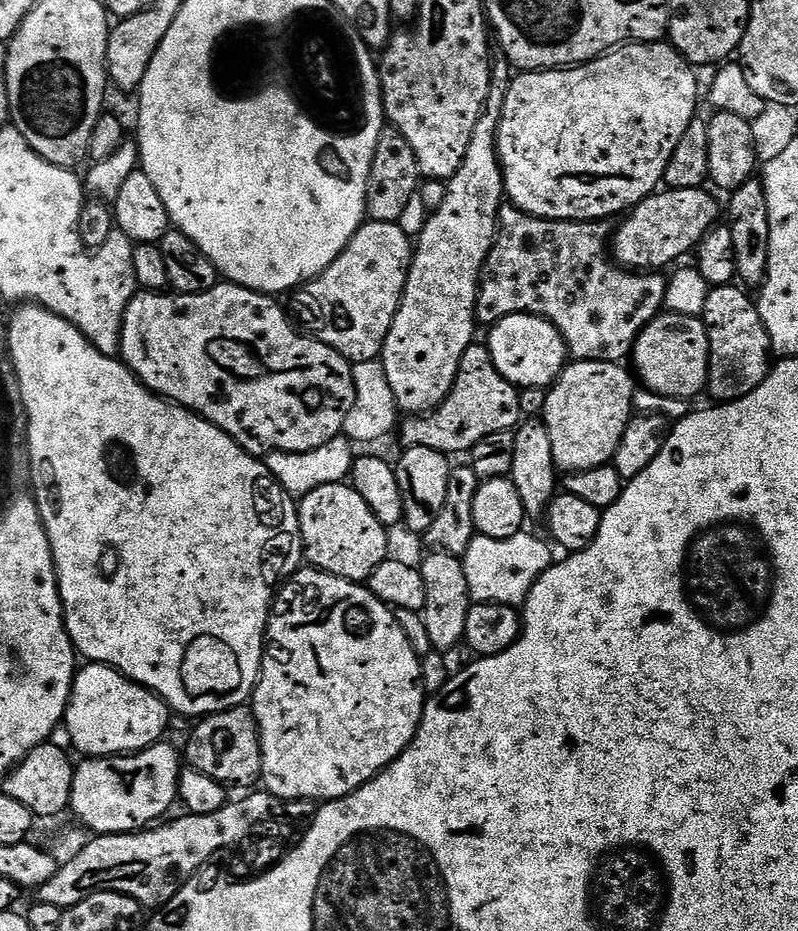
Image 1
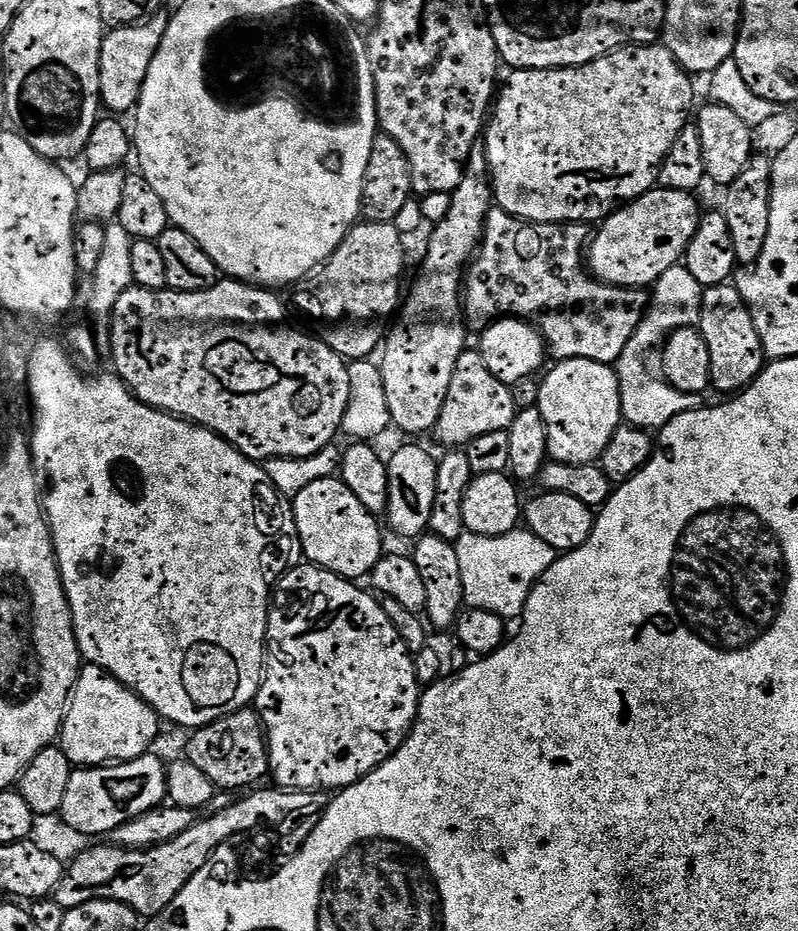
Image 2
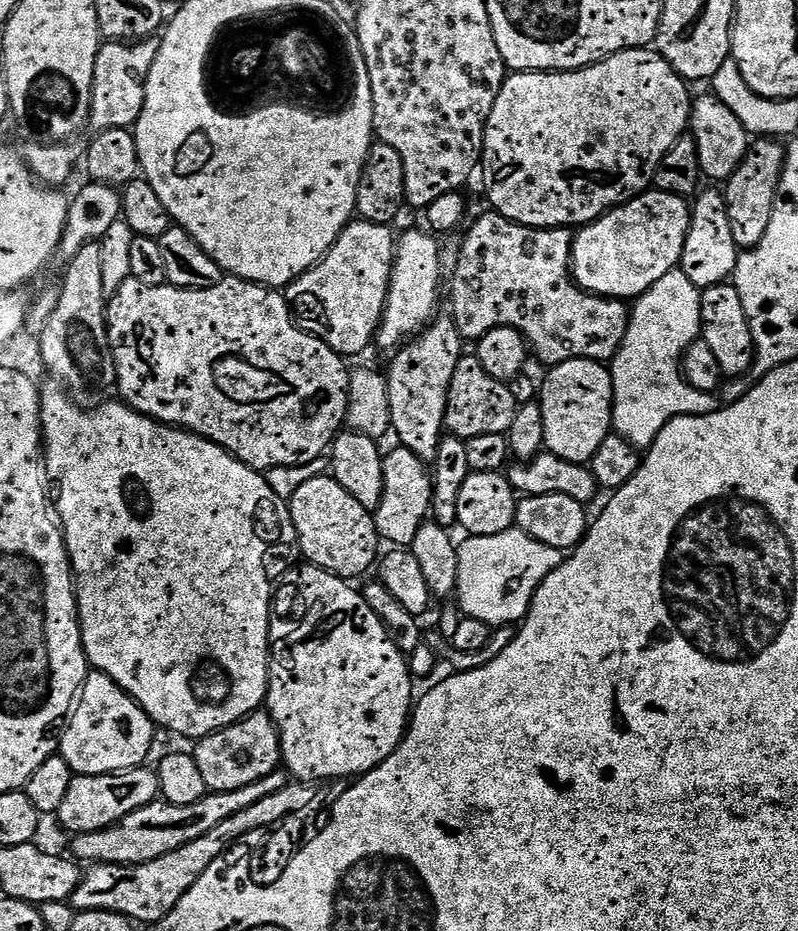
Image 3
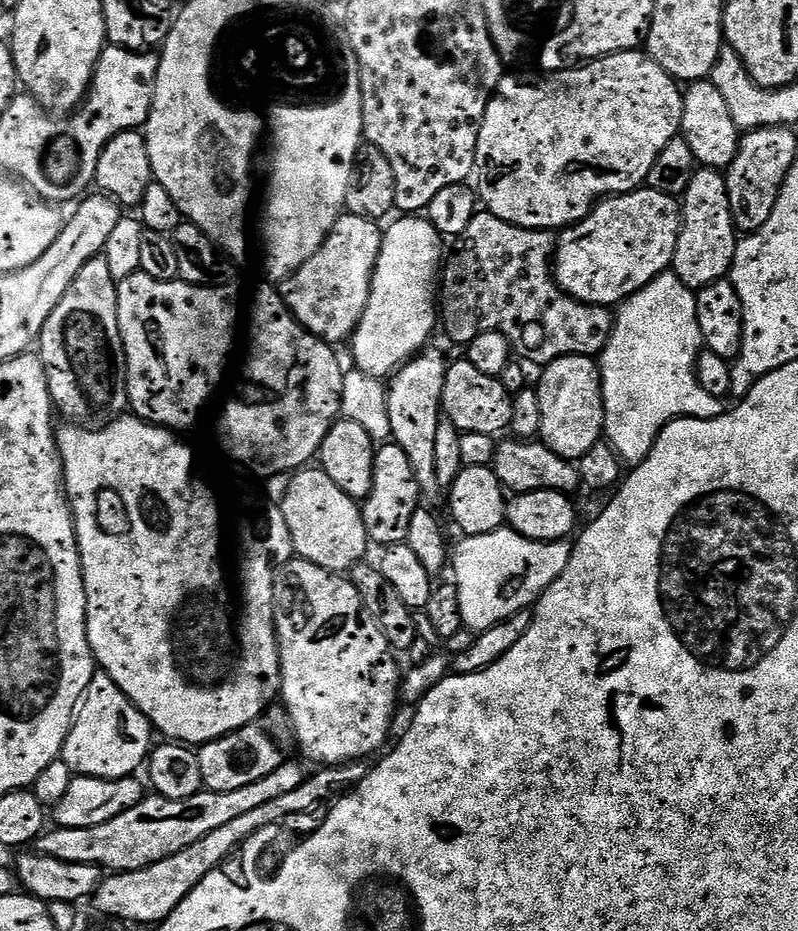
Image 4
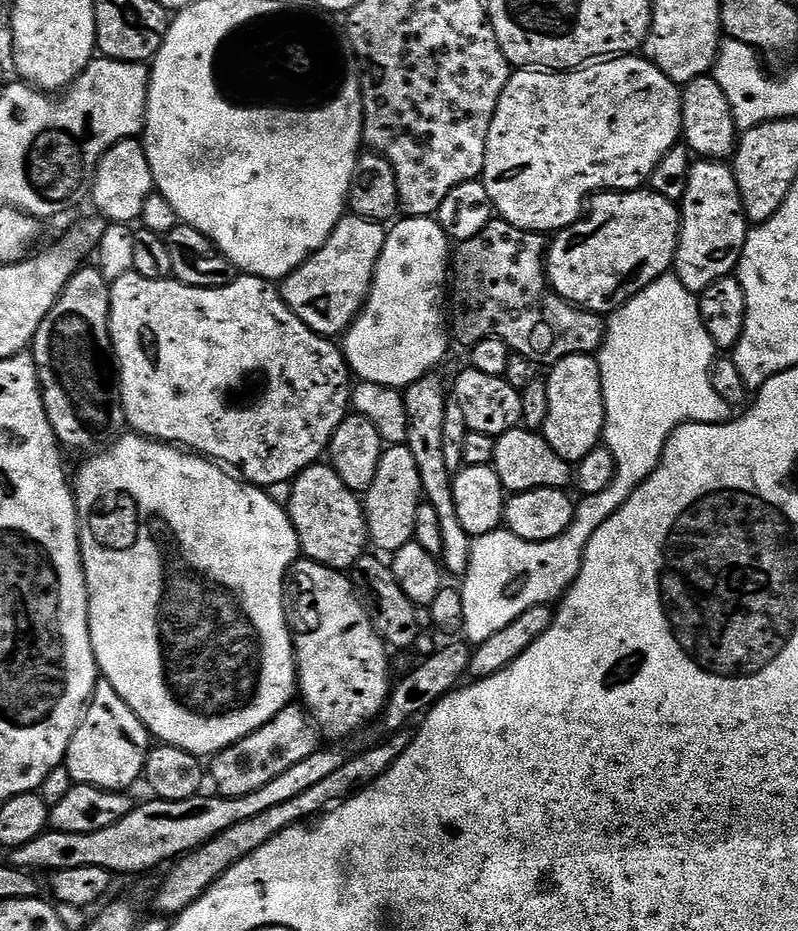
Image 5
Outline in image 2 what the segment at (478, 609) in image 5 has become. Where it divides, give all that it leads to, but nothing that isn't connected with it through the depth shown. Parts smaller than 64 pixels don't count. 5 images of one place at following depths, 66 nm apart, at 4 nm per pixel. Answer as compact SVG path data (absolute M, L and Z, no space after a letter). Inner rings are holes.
M683 263L675 264L654 285L654 297L649 305L649 312L644 316L643 323L630 338L626 350L622 350L622 358L616 361L614 367L620 379L620 397L624 410L623 419L633 428L659 430L678 414L689 412L692 408L701 407L699 395L690 392L679 392L673 384L669 384L662 375L658 363L658 353L662 345L673 332L680 328L690 328L700 323L700 311L704 301L704 288L690 274ZM517 530L501 536L466 534L455 541L455 545L467 607L490 610L505 618L523 617L532 588L558 559L555 550L527 530Z

